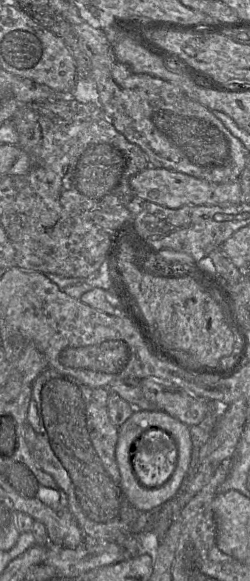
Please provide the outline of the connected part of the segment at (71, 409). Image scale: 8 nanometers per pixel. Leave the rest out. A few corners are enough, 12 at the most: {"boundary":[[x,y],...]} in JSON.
{"boundary":[[49,366],[32,455],[85,537],[133,556],[149,512],[122,487],[108,388]]}

